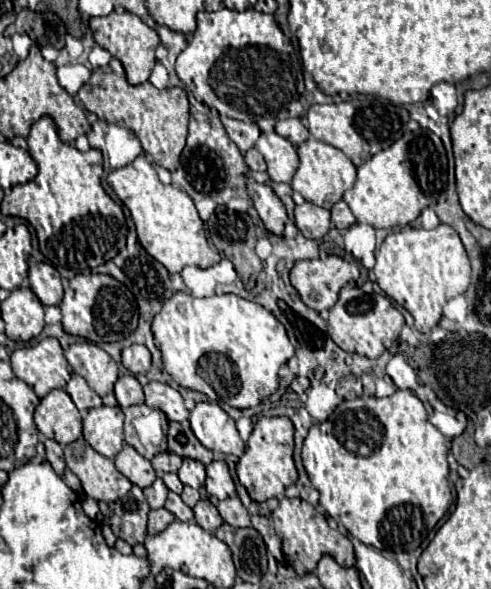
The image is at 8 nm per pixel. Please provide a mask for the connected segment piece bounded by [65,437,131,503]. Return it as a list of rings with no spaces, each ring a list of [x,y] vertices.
[[[83,437],[65,447],[65,463],[79,477],[85,495],[95,501],[113,503],[131,489],[131,481],[117,471],[113,459],[99,455]]]

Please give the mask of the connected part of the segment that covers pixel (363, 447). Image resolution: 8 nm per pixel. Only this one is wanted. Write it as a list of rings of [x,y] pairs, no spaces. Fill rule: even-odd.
[[[397,389],[395,395],[385,399],[357,397],[343,401],[327,421],[309,429],[301,457],[313,487],[321,493],[319,503],[353,537],[381,551],[413,553],[454,502],[448,464],[451,440],[429,423],[425,405],[413,391]]]

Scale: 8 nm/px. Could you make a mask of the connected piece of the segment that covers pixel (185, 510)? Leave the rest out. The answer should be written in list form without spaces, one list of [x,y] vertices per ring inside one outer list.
[[[169,493],[167,495],[167,503],[165,503],[165,509],[171,511],[179,521],[193,521],[193,511],[183,503],[183,499],[177,495],[177,493]]]

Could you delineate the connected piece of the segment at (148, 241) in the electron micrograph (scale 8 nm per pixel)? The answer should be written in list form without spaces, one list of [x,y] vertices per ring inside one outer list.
[[[139,155],[133,163],[111,171],[107,175],[107,183],[129,207],[143,249],[163,263],[169,273],[181,273],[181,269],[187,265],[207,269],[219,261],[219,255],[211,251],[205,239],[203,221],[195,209],[193,199],[173,185],[163,185],[145,155]]]

